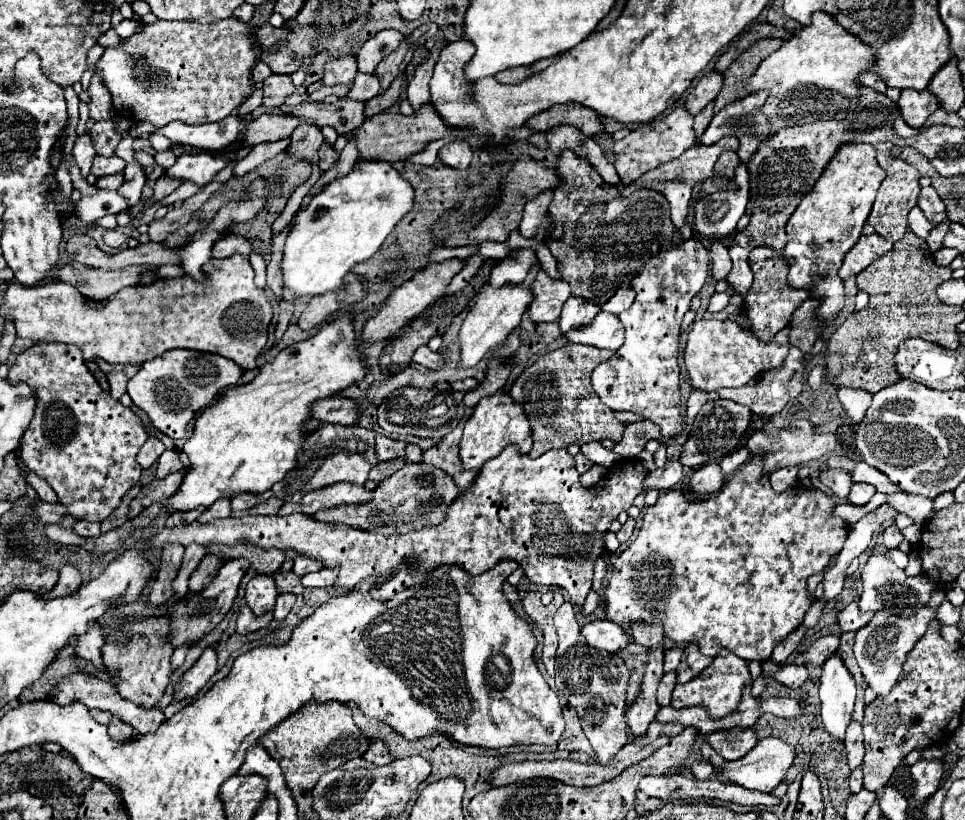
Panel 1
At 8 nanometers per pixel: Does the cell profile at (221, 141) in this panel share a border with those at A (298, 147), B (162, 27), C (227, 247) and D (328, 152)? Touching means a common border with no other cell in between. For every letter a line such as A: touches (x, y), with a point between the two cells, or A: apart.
A: apart
B: touches (195, 124)
C: apart
D: apart

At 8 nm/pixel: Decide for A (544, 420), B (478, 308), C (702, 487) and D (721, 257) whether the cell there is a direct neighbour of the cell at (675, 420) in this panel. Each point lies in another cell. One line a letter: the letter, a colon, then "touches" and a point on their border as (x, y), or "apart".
A: touches (594, 389)
B: apart
C: apart
D: touches (709, 259)

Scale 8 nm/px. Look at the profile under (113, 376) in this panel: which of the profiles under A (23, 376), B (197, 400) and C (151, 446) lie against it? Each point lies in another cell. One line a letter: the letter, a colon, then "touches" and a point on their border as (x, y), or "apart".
A: touches (112, 396)
B: touches (131, 378)
C: apart

